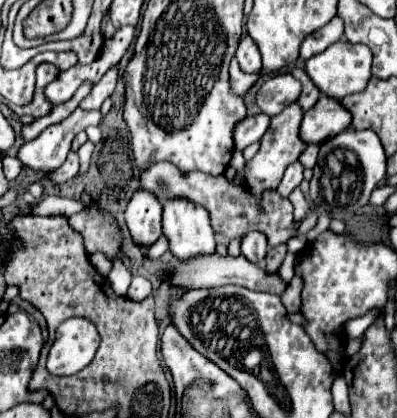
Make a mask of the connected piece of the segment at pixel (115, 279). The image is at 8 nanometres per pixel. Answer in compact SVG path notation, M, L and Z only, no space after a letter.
M118 251L116 259L114 259L114 267L108 273L108 281L110 281L110 285L112 285L112 289L114 289L116 295L126 297L126 291L128 291L130 281L132 281L132 273L122 263L122 251Z

